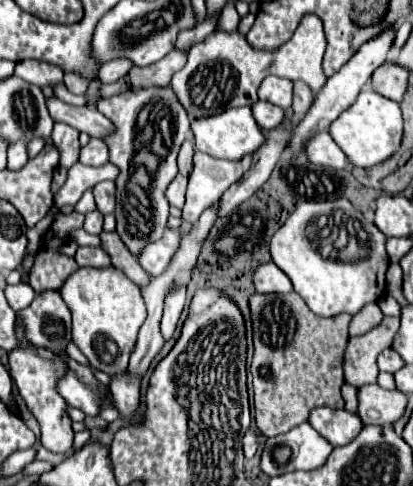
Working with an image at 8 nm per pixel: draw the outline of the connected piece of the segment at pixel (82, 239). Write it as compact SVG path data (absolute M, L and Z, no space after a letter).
M77 229L77 231L73 231L73 233L69 233L69 237L71 237L71 241L75 241L77 245L97 245L99 247L99 237L97 235L89 235L89 233L85 233L83 229Z

